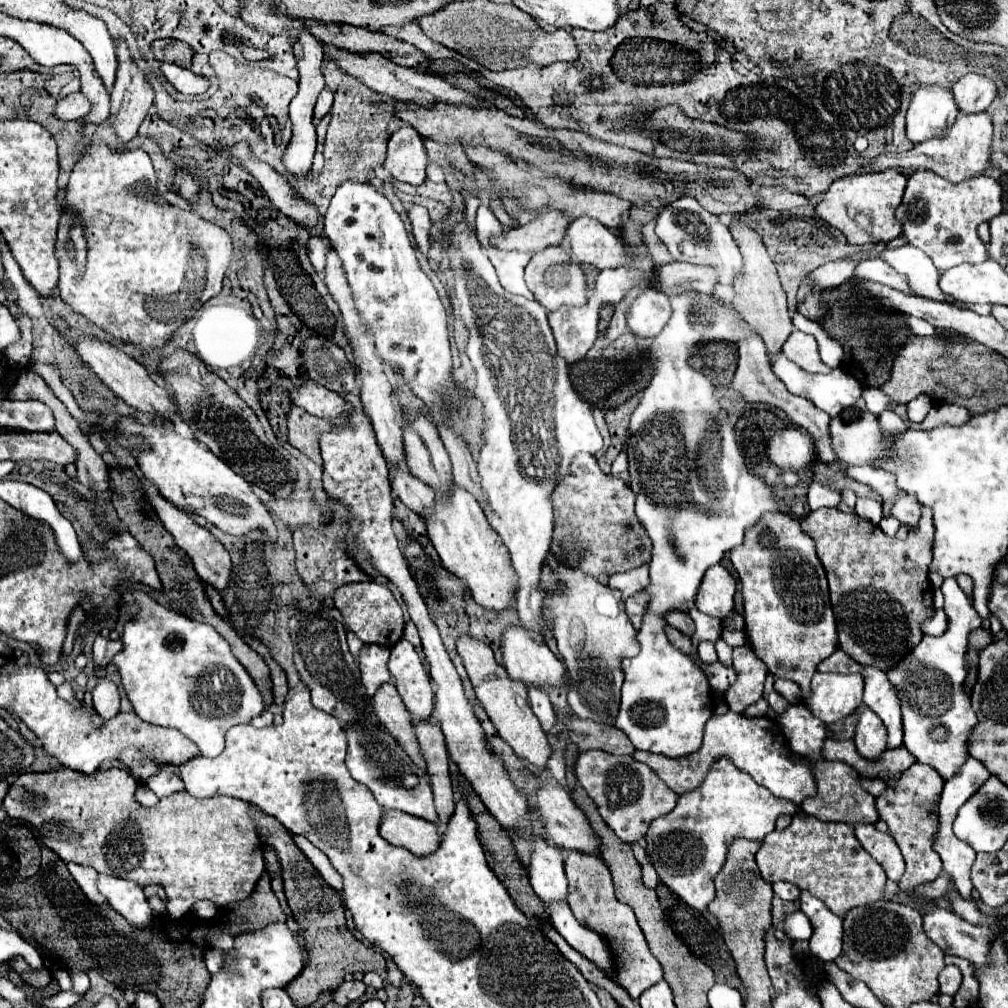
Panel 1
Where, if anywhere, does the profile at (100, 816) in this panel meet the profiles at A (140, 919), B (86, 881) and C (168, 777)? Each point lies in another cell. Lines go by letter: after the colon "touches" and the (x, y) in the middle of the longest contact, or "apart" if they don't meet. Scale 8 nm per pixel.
A: touches (122, 878)
B: touches (84, 865)
C: touches (171, 794)

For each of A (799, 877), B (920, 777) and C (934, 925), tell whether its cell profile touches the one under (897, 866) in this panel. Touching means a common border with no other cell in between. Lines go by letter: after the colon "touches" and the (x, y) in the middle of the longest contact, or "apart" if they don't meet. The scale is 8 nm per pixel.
A: touches (868, 853)
B: touches (901, 854)
C: apart

